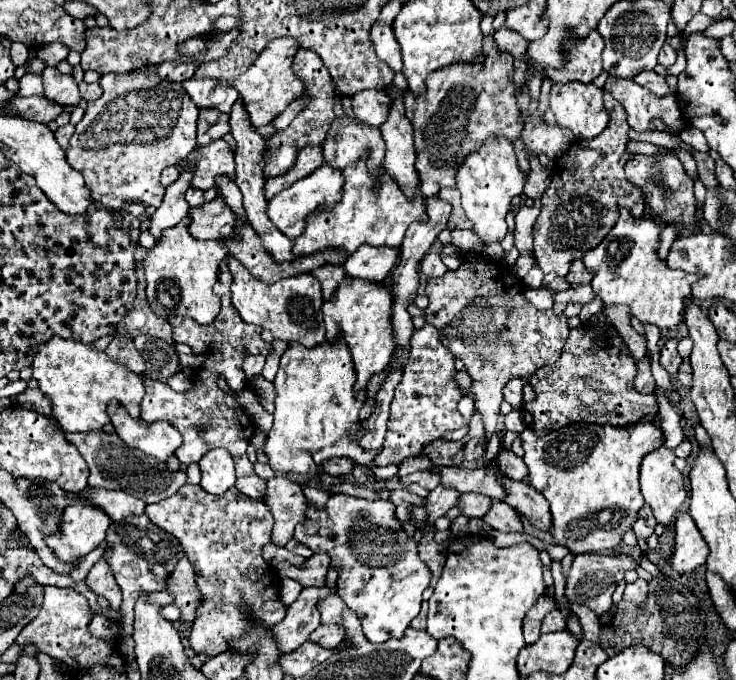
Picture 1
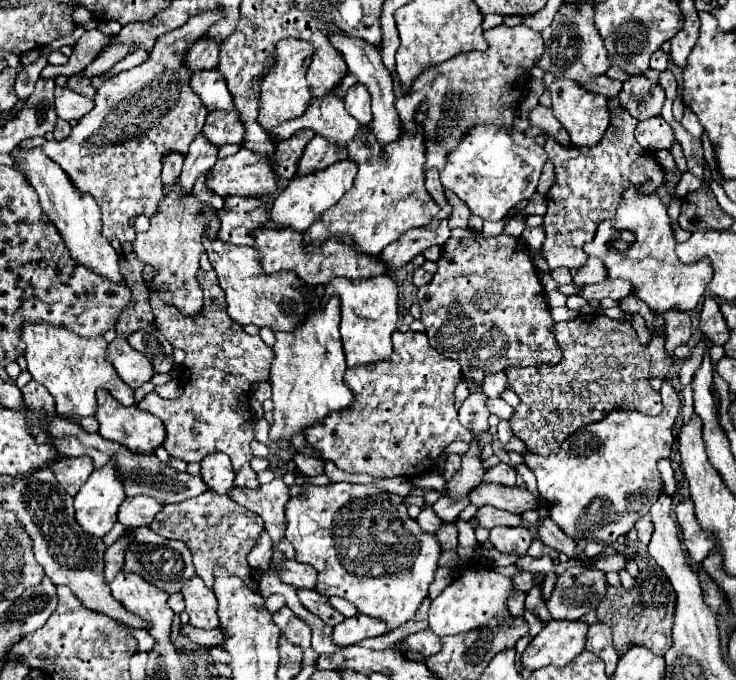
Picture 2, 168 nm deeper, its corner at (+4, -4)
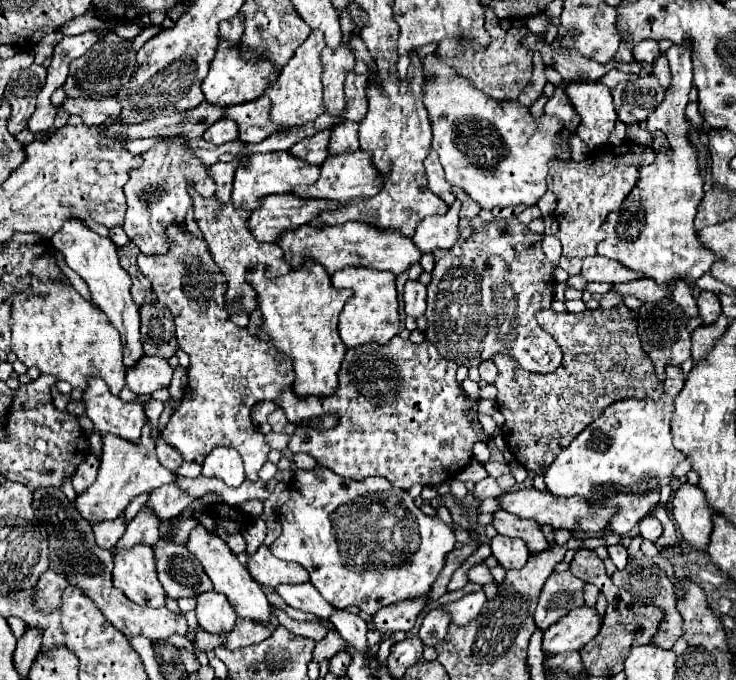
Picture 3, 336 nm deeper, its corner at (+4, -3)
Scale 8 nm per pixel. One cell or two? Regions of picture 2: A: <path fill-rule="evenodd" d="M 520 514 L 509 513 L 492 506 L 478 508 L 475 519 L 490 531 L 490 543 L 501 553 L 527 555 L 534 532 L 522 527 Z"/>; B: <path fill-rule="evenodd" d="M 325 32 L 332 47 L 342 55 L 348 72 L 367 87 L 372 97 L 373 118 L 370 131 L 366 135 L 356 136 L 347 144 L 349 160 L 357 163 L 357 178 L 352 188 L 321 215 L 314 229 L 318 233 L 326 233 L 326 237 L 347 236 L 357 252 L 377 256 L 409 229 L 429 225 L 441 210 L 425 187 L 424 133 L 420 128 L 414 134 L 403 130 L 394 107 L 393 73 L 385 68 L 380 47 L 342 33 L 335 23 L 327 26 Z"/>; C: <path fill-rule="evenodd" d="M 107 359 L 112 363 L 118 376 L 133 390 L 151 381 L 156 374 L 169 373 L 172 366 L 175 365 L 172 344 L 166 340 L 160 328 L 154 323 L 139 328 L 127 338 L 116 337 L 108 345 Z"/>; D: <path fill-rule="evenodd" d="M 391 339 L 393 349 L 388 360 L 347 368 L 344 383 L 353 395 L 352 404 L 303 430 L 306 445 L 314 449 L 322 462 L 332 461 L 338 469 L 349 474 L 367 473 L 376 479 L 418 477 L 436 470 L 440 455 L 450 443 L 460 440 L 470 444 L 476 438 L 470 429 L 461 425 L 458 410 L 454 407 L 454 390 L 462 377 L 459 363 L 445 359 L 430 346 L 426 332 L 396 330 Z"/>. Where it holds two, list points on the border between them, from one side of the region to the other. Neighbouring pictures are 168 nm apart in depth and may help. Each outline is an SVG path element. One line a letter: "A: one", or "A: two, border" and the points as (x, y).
A: two, border (521, 526), (494, 526), (490, 530)
B: two, border (403, 130), (394, 140), (383, 145), (379, 143), (370, 131)
C: two, border (127, 338), (126, 340), (151, 362), (152, 368), (156, 373)
D: one

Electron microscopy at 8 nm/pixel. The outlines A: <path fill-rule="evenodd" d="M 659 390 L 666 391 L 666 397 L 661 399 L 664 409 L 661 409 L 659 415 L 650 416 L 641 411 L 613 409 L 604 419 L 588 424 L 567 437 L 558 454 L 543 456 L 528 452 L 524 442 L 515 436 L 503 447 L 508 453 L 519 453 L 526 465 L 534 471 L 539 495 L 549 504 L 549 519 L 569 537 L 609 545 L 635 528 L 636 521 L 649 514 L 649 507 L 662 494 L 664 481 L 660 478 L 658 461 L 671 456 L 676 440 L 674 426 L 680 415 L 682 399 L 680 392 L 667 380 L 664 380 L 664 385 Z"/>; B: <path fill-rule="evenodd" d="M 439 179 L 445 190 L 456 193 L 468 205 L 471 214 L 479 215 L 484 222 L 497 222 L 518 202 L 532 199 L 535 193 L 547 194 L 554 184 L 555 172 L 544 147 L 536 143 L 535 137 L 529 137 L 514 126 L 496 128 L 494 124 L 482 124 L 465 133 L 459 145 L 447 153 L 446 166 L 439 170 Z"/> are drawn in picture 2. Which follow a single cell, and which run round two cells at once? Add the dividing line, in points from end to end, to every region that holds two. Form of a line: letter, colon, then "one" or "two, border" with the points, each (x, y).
A: one
B: two, border (548, 159), (538, 179), (537, 192)

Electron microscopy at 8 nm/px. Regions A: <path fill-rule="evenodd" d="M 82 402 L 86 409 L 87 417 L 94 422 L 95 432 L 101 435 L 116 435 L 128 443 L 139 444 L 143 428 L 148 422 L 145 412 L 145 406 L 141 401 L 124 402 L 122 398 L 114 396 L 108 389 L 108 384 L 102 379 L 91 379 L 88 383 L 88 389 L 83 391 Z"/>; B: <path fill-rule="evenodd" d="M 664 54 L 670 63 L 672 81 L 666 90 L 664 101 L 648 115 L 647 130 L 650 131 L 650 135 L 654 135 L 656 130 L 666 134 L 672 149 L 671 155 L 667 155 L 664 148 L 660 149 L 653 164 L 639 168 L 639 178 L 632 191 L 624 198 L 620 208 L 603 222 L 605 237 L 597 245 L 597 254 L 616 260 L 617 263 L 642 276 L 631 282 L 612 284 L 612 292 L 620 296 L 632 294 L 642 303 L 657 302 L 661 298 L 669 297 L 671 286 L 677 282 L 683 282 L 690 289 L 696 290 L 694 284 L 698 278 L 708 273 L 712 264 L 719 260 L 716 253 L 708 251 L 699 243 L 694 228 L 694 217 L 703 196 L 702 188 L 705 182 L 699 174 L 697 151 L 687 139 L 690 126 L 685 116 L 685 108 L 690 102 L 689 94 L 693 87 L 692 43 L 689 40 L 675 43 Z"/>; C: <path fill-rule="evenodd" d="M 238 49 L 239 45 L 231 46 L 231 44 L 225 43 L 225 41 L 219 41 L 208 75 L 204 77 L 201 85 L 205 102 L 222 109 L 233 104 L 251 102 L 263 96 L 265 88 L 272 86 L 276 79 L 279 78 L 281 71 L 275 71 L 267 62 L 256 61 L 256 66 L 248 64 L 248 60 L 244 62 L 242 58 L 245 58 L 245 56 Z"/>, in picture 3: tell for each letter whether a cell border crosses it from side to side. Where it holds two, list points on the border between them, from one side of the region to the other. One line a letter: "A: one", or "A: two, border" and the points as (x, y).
A: one
B: two, border (642, 276), (647, 276), (658, 286), (670, 287)
C: one

